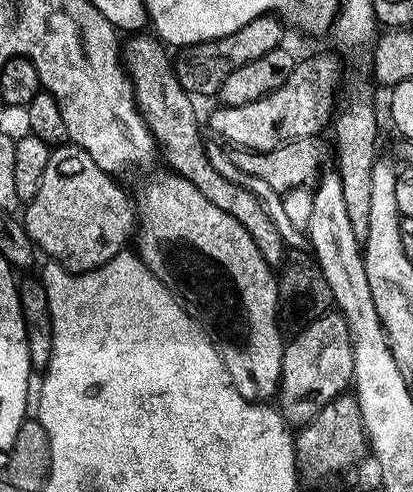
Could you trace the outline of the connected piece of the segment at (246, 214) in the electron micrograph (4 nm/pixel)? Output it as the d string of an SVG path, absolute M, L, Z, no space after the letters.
M140 33L129 38L132 40L129 43L127 40L122 55L126 60L128 73L132 76L132 83L136 86L136 101L140 104L140 111L163 150L164 147L168 150L168 159L176 166L173 167L175 174L193 183L202 193L202 197L218 205L224 213L230 213L230 217L234 217L247 229L250 237L254 237L254 243L258 245L262 257L266 257L269 265L273 269L279 268L286 259L283 237L279 235L274 221L262 209L254 193L248 192L239 182L228 181L213 169L205 151L205 140L200 140L200 119L196 116L195 105L192 104L195 103L193 96L181 87L174 59L168 56L169 48L159 38L149 35Z

